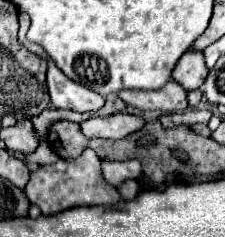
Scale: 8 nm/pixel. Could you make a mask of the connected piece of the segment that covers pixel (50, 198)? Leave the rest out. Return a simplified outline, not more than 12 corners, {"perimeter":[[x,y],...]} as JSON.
{"perimeter":[[86,148],[30,174],[24,188],[42,214],[116,204],[100,158]]}

